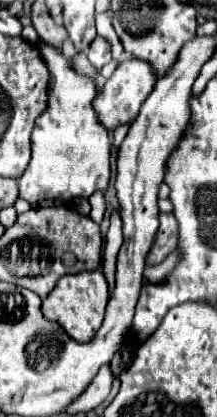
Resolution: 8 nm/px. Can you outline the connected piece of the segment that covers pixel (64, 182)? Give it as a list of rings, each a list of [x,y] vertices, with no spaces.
[[[42,41],[38,47],[50,67],[52,79],[48,87],[48,109],[36,119],[32,133],[32,161],[18,179],[20,197],[30,201],[32,207],[46,207],[78,197],[88,199],[96,191],[106,193],[110,181],[110,133],[98,121],[92,105],[98,89],[92,79],[74,73],[68,57],[60,51],[46,47]]]

